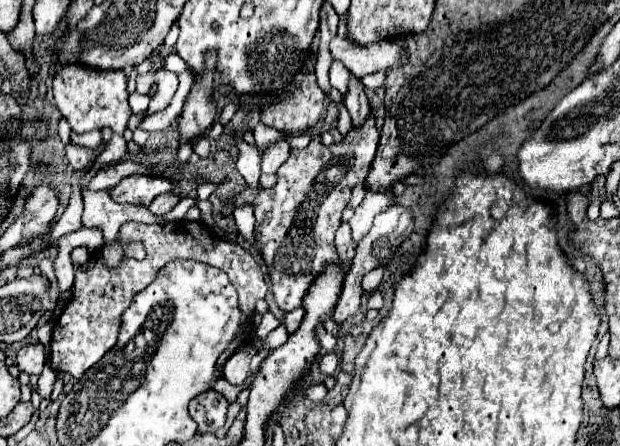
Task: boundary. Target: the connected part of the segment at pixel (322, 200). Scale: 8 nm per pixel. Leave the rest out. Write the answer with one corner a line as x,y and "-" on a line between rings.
370,112
362,126
352,128
332,146
310,144
304,150
292,148
288,160
278,168
278,180
272,188
246,186
234,198
234,208
246,204
254,208
256,240
268,266
274,300
282,312
300,306
322,266
338,260
334,234
342,224
342,210
352,196
352,188
366,178
366,170
378,148
378,138
376,114

